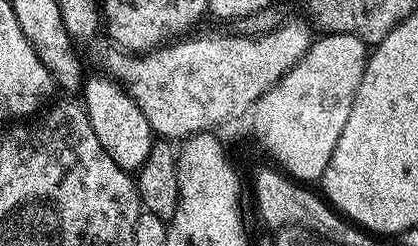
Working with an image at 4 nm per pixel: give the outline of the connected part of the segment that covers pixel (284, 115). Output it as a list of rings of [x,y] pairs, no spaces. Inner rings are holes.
[[[327,33],[311,45],[309,52],[296,63],[270,90],[265,91],[248,111],[250,134],[258,141],[258,146],[267,154],[275,167],[281,168],[290,178],[302,184],[319,181],[340,140],[340,132],[352,112],[354,97],[366,70],[368,57],[367,43],[361,42],[355,34]]]

